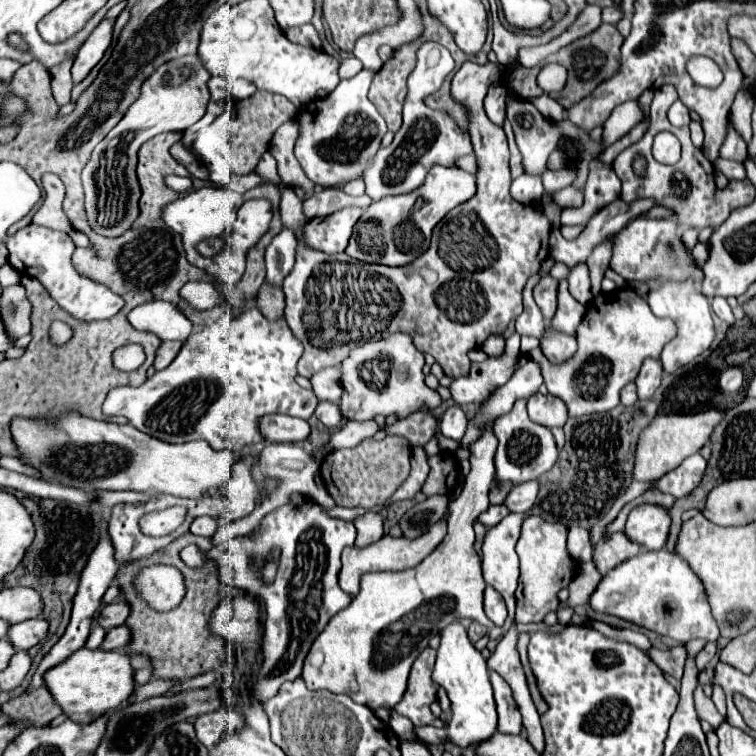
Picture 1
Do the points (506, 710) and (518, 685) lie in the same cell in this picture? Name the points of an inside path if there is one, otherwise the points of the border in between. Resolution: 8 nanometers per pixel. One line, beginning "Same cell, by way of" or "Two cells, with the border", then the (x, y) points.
Two cells, with the border (489, 671), (495, 671), (497, 674), (500, 674), (503, 680), (511, 687), (513, 698), (519, 707), (519, 712), (521, 712), (525, 734)

